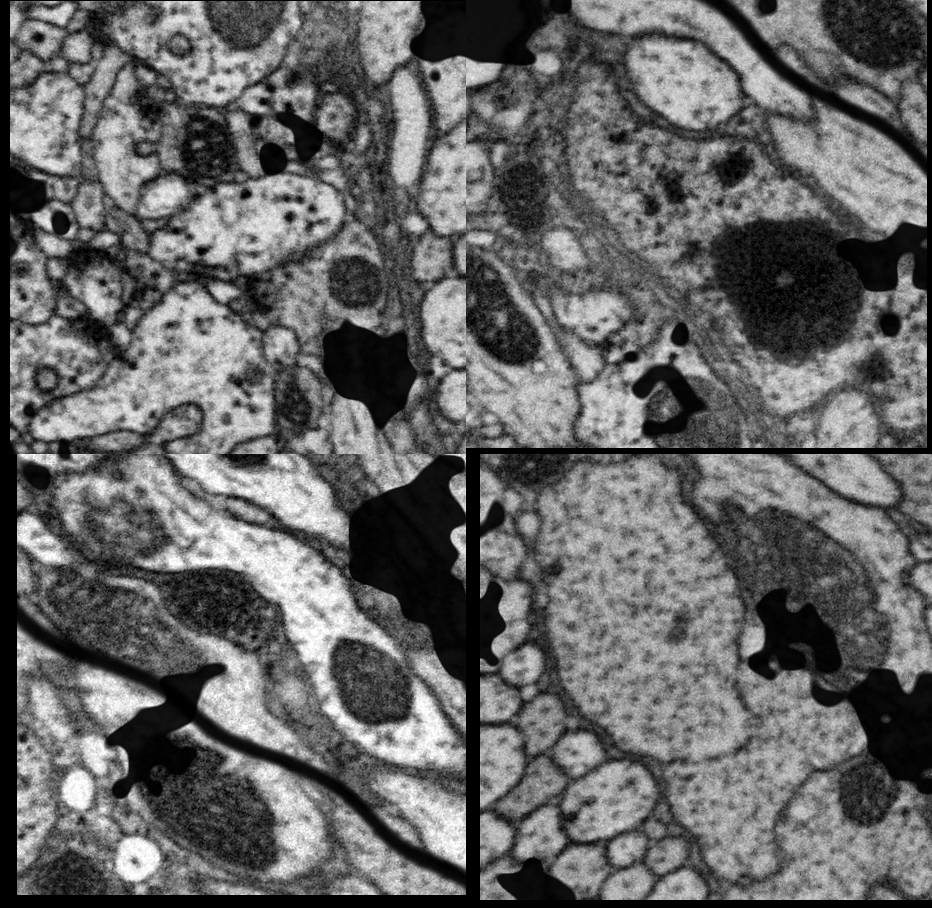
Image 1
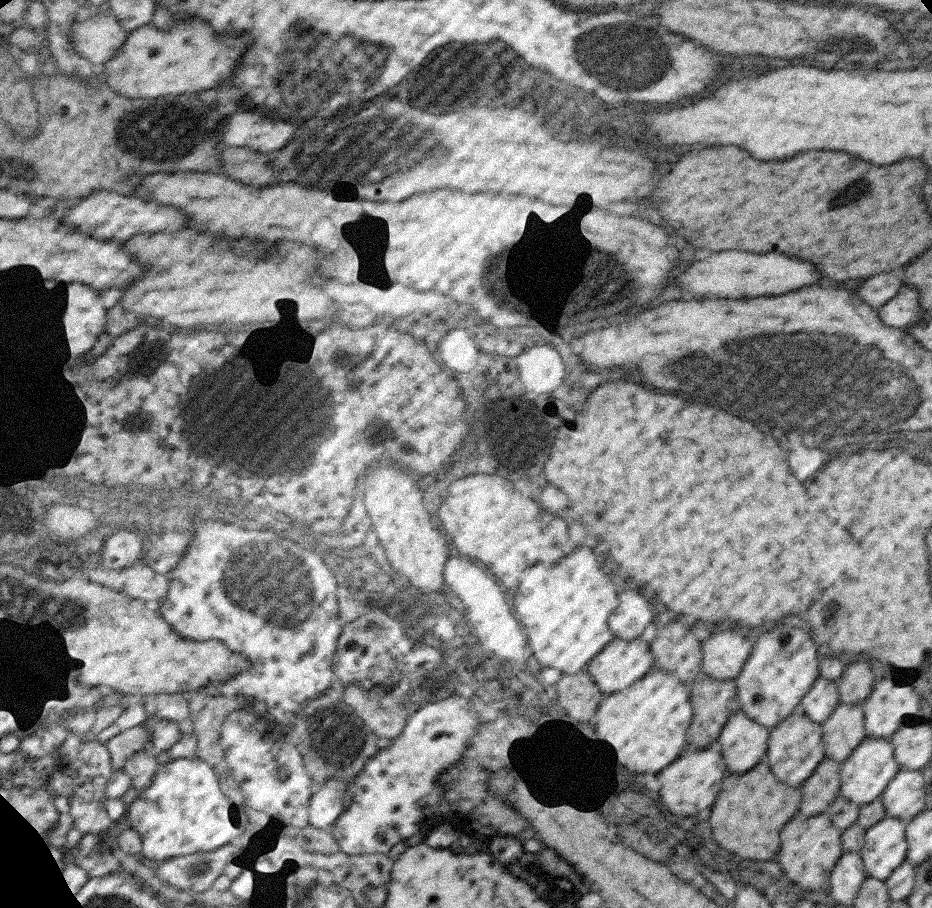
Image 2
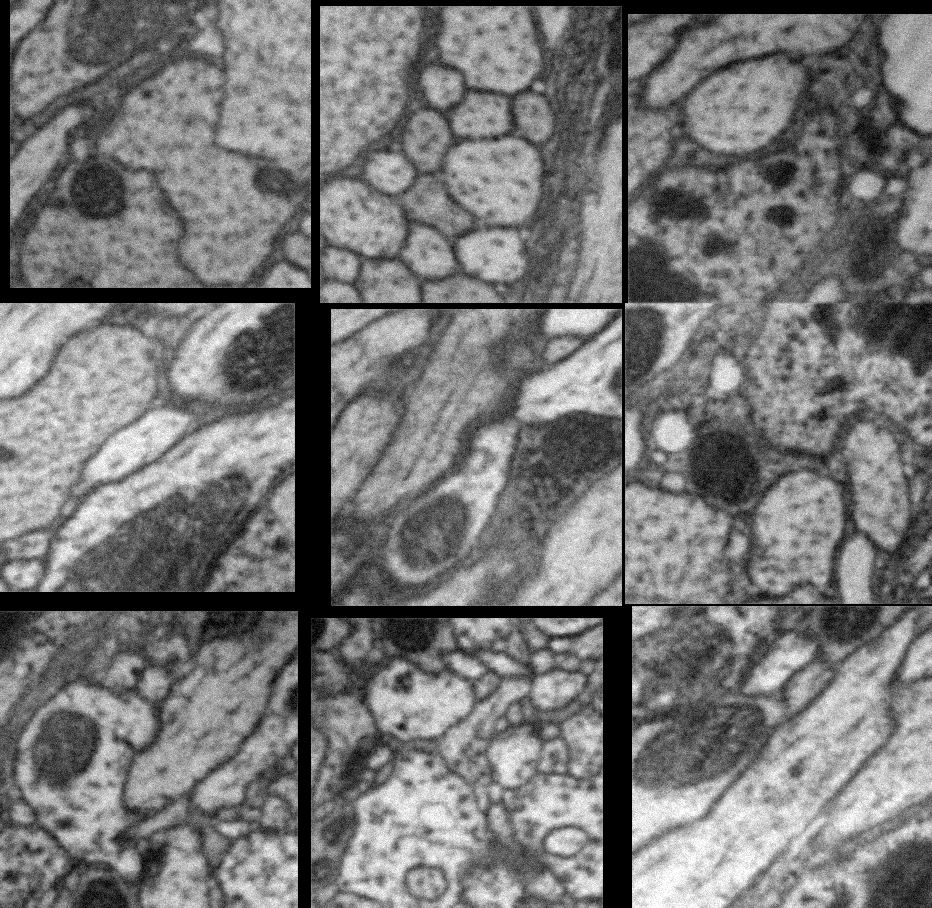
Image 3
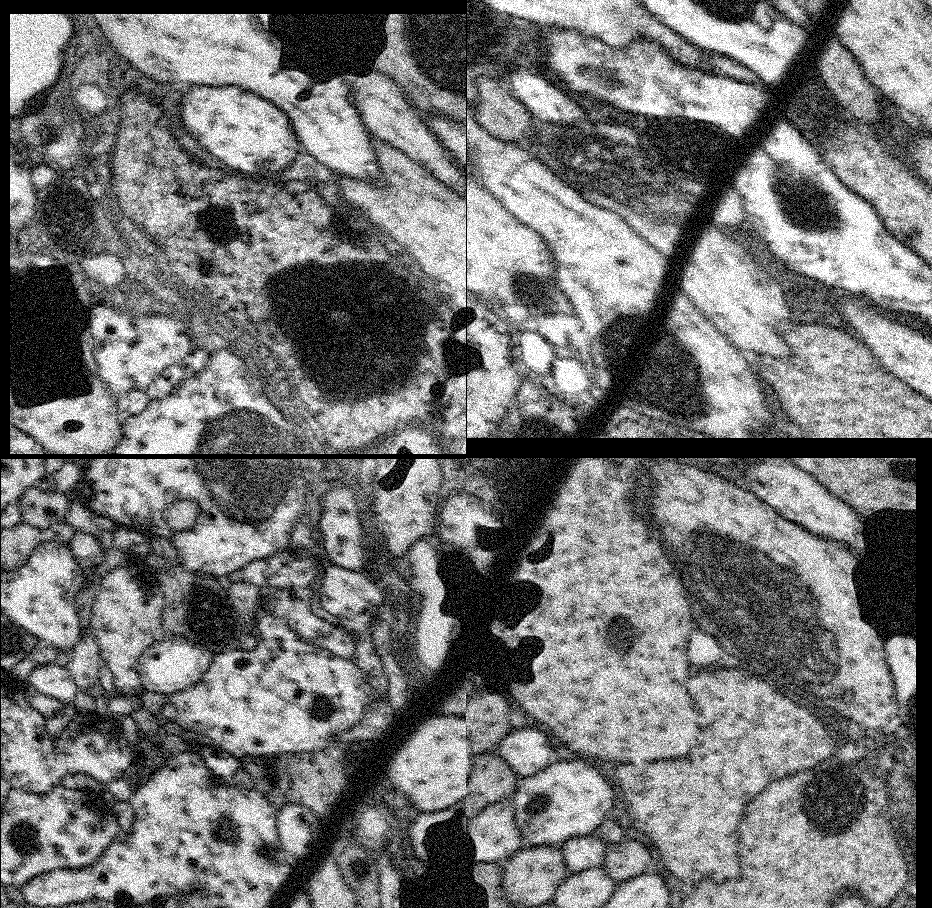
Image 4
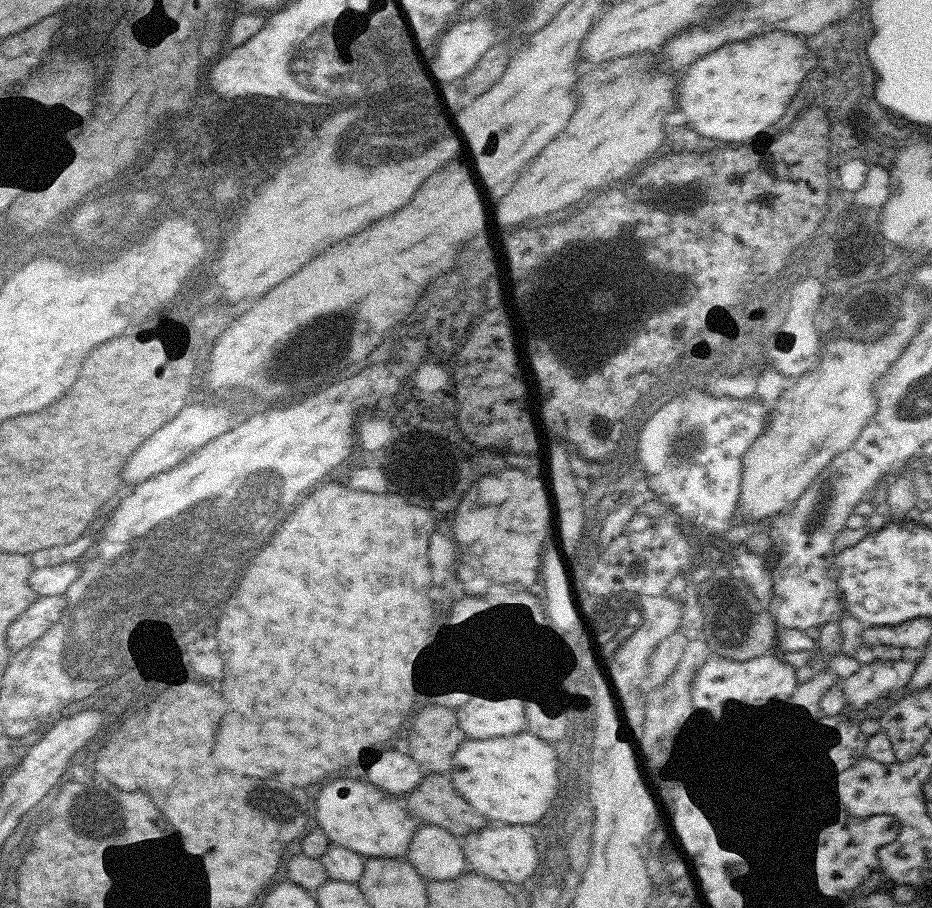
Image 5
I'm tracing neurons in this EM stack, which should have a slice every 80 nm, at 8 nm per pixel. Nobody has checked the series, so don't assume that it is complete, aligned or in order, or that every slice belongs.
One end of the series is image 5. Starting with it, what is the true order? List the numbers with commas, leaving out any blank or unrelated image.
5, 3, 2, 1, 4

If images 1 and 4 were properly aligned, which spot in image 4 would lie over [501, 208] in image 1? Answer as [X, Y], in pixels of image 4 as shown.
[49, 238]

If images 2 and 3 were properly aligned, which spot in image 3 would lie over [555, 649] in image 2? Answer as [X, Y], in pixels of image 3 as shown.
[518, 65]

